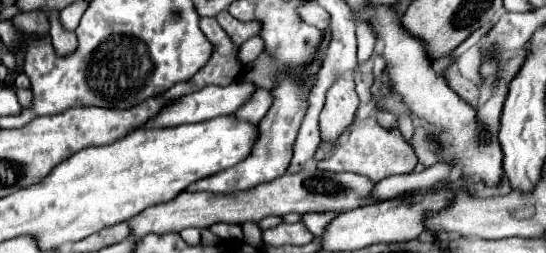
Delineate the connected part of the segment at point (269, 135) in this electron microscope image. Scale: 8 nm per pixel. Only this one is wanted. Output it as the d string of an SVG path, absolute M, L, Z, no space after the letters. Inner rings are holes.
M290 75L280 77L278 79L278 87L272 91L274 103L272 103L268 115L258 123L260 137L258 137L252 153L242 163L238 163L238 165L234 165L234 167L230 167L226 171L220 171L220 173L212 175L212 177L196 181L194 185L188 187L188 191L234 193L234 191L242 191L242 189L252 189L258 183L272 181L272 179L284 175L288 165L290 165L290 159L292 159L292 145L296 141L296 135L298 135L298 129L302 125L304 113L308 109L308 101L306 99L308 99L308 93L310 93L312 87L314 87L314 81L308 85L308 83L294 81Z

